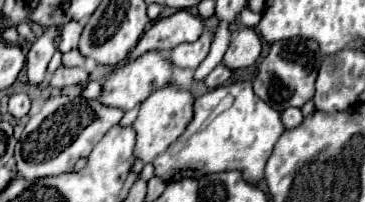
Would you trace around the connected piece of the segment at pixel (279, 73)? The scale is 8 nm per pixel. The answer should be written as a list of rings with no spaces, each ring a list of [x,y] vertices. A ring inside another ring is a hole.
[[[291,38],[273,42],[269,48],[269,54],[259,64],[257,76],[253,80],[255,94],[269,104],[275,110],[285,110],[289,106],[301,108],[309,98],[313,98],[313,84],[317,78],[317,68],[321,66],[323,54],[319,50],[319,44],[309,38]]]

